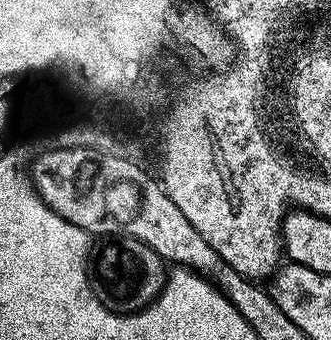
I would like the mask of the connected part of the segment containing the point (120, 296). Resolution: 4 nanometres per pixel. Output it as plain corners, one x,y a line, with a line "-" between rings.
114,239
111,245
106,245
102,250
97,250
92,261
92,288
97,293
102,304
113,313
139,313
150,302
155,301
162,293
168,276
167,262
152,247
148,247
142,241
133,239

